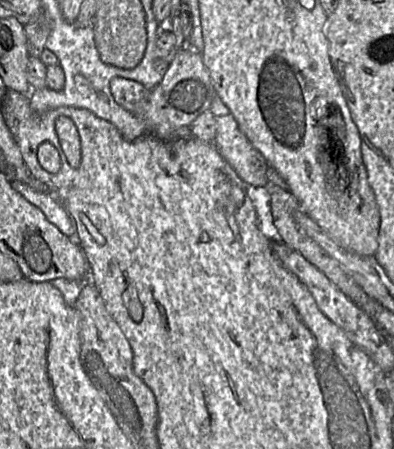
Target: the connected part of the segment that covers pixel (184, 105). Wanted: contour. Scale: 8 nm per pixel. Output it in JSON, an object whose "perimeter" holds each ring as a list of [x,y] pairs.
{"perimeter":[[[186,46],[175,52],[165,75],[154,88],[146,88],[133,80],[114,77],[110,81],[110,91],[120,106],[143,123],[145,134],[163,141],[190,137],[191,124],[200,114],[210,110],[216,95],[201,53]]]}

